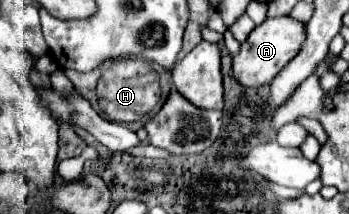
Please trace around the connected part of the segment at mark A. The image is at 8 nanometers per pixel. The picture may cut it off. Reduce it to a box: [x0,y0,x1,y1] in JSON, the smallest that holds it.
[233,16,305,86]

